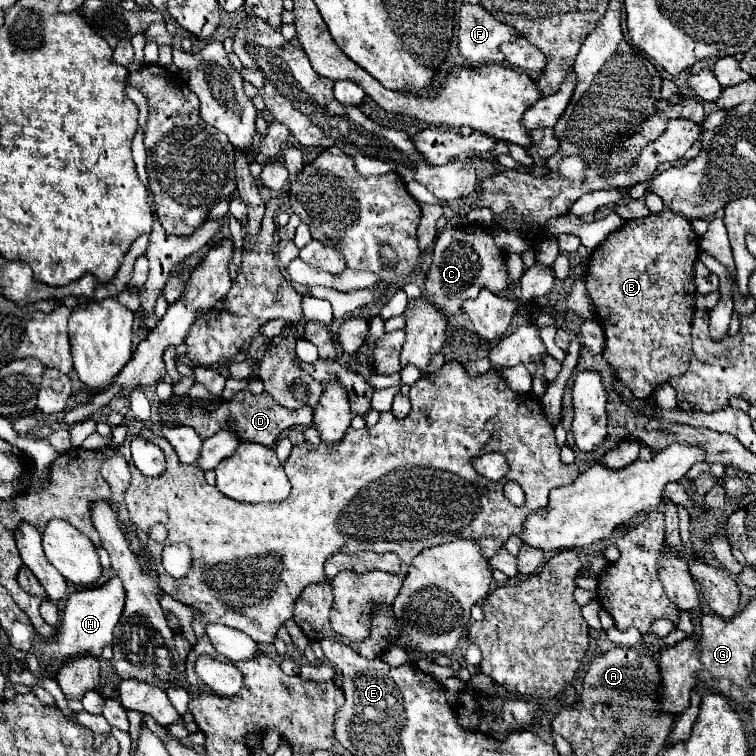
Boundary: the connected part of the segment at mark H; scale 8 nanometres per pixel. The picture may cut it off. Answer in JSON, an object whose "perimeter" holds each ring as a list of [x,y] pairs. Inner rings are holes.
{"perimeter":[[[111,578],[111,582],[107,582],[101,588],[85,588],[73,592],[65,602],[65,610],[61,618],[63,626],[59,628],[57,636],[41,648],[41,666],[55,674],[63,666],[63,662],[75,656],[87,654],[99,658],[103,646],[113,642],[113,628],[119,622],[123,604],[125,604],[125,590],[119,578]]]}

